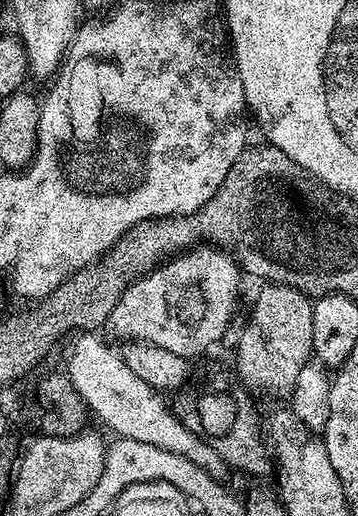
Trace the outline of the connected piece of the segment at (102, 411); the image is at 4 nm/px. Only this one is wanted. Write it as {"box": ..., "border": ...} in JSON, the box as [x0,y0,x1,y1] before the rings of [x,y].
{"box":[64,332,228,480],"border":[[[82,332],[77,335],[74,347],[70,350],[70,363],[64,367],[71,384],[80,392],[86,402],[89,413],[94,414],[106,426],[111,426],[115,435],[140,440],[146,444],[156,444],[186,460],[192,460],[208,476],[222,480],[228,473],[226,462],[220,453],[212,448],[197,429],[189,430],[176,415],[170,411],[163,395],[154,387],[144,384],[128,364],[124,364],[121,353],[109,346],[109,341],[101,342],[94,332]]]}

